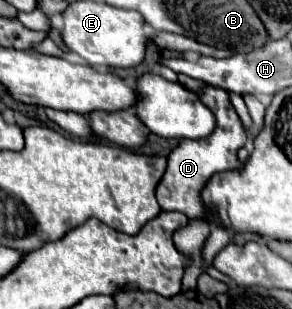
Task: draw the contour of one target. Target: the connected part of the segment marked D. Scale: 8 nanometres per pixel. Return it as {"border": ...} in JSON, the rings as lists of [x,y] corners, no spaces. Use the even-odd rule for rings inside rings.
{"border":[[[206,85],[204,91],[200,93],[200,99],[208,103],[208,107],[214,109],[216,115],[216,131],[208,139],[182,139],[180,145],[168,155],[168,165],[164,171],[164,177],[160,179],[156,187],[156,199],[164,211],[180,211],[188,215],[190,219],[202,219],[204,215],[204,205],[200,201],[200,191],[206,185],[206,181],[218,173],[218,171],[230,171],[240,167],[240,161],[236,157],[236,151],[246,143],[246,131],[242,127],[240,117],[236,115],[228,93],[220,87]]]}

